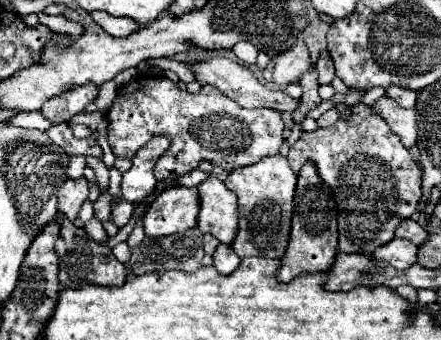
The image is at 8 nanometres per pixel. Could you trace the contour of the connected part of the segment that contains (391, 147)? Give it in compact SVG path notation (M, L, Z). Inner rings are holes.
M365 103L353 105L351 115L347 119L339 119L333 127L303 131L301 137L291 145L287 161L295 173L303 167L303 163L311 161L317 167L323 183L333 191L333 199L337 203L339 251L343 253L369 255L377 247L389 243L397 225L411 217L421 201L421 167L413 159L411 151L403 147L401 139L387 127L387 123L383 123L383 117L377 111L371 111L371 107Z

